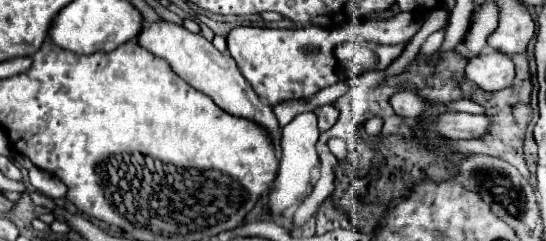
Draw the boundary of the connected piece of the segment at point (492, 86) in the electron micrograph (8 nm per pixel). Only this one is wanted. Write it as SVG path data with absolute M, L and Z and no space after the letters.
M484 52L468 62L466 78L486 92L498 92L512 84L514 64L502 52Z

